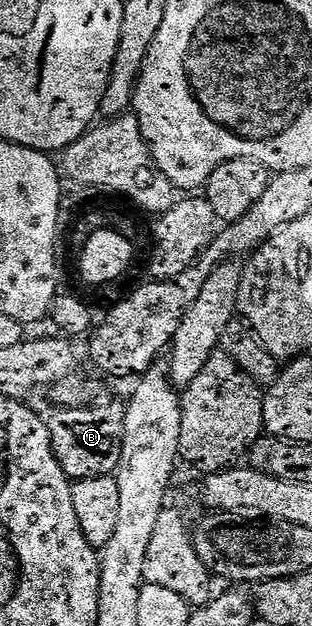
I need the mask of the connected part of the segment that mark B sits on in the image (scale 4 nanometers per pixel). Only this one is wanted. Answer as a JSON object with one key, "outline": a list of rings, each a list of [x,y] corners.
{"outline":[[[121,401],[107,402],[104,406],[88,404],[78,408],[59,408],[49,418],[47,431],[51,434],[51,447],[57,464],[68,479],[102,478],[114,475],[119,468],[123,433],[125,432],[125,406]]]}

